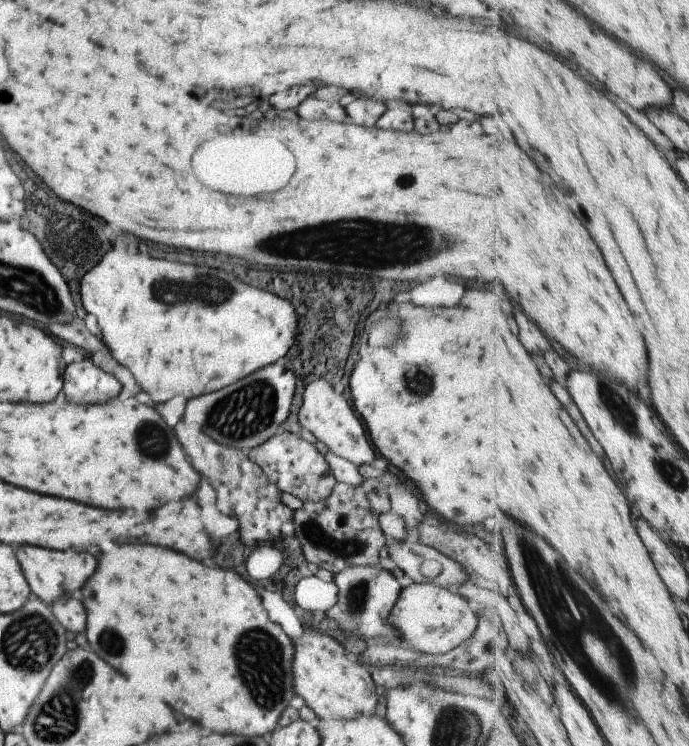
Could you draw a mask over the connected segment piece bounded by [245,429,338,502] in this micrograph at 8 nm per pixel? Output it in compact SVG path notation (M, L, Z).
M281 429L272 438L245 453L252 462L256 462L262 468L262 472L268 476L270 482L276 484L276 488L296 496L302 502L326 500L338 484L334 474L328 468L325 456L316 449L314 444L289 431Z

